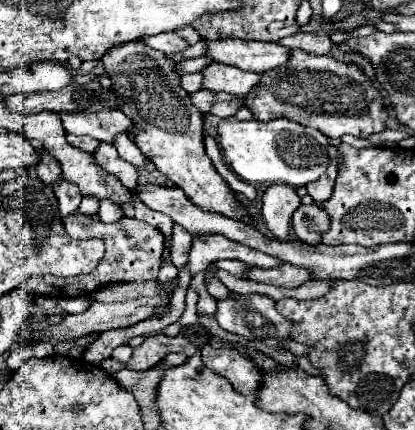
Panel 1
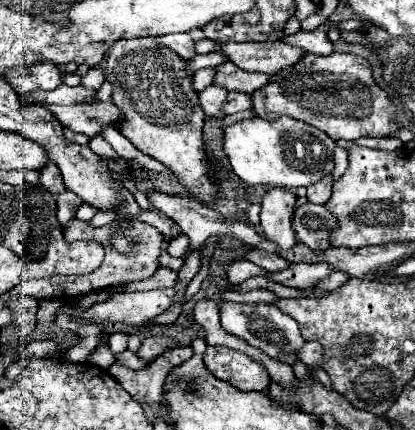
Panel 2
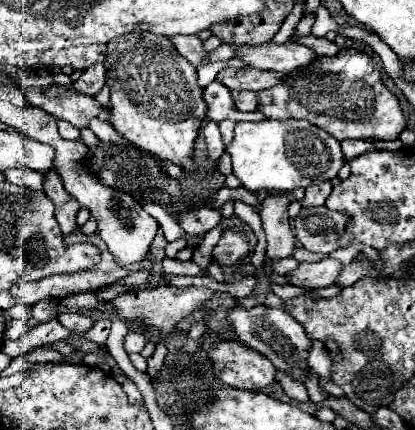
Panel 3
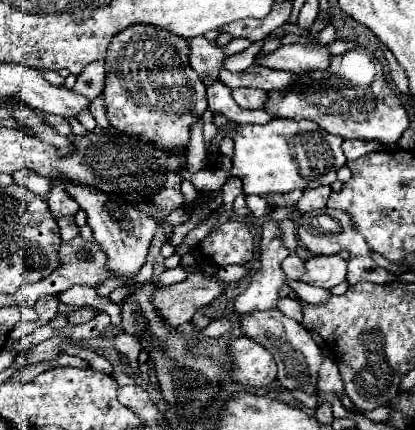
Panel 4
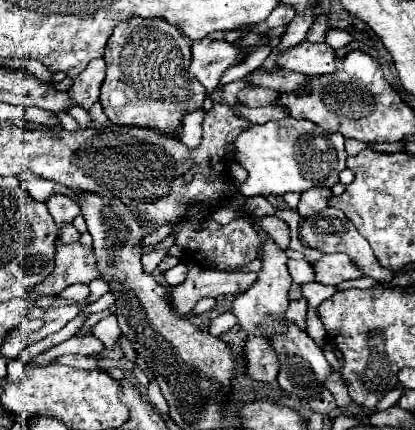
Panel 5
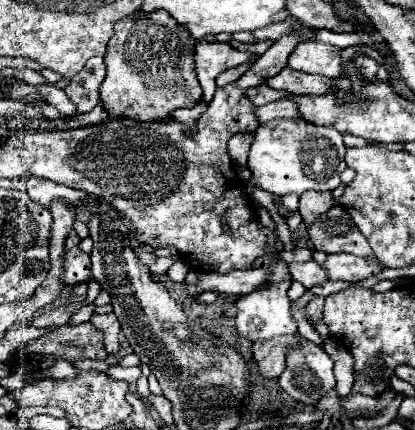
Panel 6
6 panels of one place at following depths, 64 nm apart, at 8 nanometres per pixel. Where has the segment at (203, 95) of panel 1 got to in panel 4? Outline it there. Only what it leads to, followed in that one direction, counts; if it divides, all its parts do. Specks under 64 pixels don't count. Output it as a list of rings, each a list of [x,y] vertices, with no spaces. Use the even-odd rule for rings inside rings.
[[[222,82],[212,84],[212,88],[206,90],[206,100],[208,100],[208,108],[212,110],[212,114],[226,116],[228,120],[238,122],[238,124],[244,124],[244,122],[266,124],[272,120],[272,114],[268,114],[266,110],[244,110],[244,108],[240,108],[232,98],[230,88],[224,86]]]

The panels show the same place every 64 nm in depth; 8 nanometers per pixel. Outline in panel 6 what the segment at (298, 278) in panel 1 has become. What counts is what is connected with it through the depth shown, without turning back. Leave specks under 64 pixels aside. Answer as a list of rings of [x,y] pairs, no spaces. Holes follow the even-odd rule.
[[[330,254],[322,264],[330,280],[358,282],[372,274],[382,272],[382,266],[376,258],[358,258],[352,254]]]

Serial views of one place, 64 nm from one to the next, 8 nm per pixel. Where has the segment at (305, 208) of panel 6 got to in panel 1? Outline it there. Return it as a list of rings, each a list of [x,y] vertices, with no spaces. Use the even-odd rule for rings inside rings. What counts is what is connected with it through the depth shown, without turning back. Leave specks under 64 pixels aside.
[[[330,160],[330,164],[328,164],[326,172],[324,172],[316,182],[306,184],[306,190],[308,190],[308,194],[314,198],[314,202],[316,202],[316,204],[320,204],[320,202],[324,202],[324,200],[328,200],[328,198],[330,198],[332,188],[334,188],[334,180],[336,180],[336,174],[338,174],[336,162],[334,162],[334,160]]]

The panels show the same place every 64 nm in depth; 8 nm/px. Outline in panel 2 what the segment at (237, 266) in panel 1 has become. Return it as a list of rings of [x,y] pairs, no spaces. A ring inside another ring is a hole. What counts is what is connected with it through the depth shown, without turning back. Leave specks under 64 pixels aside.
[[[240,259],[231,262],[226,269],[228,282],[231,285],[237,285],[253,276],[262,276],[268,278],[271,274],[267,270],[256,266],[256,264],[246,260]]]

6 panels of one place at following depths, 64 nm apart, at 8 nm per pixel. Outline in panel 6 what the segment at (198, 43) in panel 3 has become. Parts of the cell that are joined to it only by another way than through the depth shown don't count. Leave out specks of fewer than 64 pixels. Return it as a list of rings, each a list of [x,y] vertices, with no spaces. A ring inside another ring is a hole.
[[[196,42],[194,46],[194,72],[204,90],[204,102],[210,104],[216,92],[216,76],[226,70],[240,66],[250,60],[250,52],[240,52],[228,42]]]

